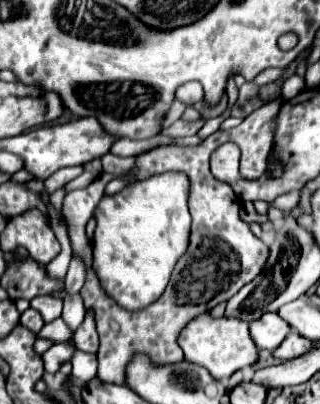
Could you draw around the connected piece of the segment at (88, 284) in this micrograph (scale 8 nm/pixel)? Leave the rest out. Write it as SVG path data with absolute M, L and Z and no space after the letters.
M277 98L277 100L271 100L267 102L265 106L261 106L259 110L255 110L251 116L247 116L243 120L243 124L239 124L237 128L231 128L231 130L219 130L215 134L211 134L209 138L205 138L199 146L161 146L161 148L155 148L155 150L149 150L145 154L139 154L135 158L135 164L129 172L125 174L119 174L117 178L121 176L131 176L131 182L141 182L145 180L145 176L157 176L157 174L163 174L163 172L183 172L189 182L191 182L191 188L189 188L189 212L191 212L191 240L189 240L189 248L187 252L179 258L179 262L175 264L175 270L171 274L171 280L165 288L165 292L161 294L159 300L155 300L153 304L149 304L147 308L143 310L137 310L137 312L129 312L125 308L121 308L99 284L99 278L93 270L93 244L91 240L87 238L85 234L85 226L87 226L87 220L93 216L93 210L97 208L99 200L103 198L103 190L105 186L113 180L113 174L107 174L107 172L101 172L87 188L83 190L71 190L67 196L65 196L65 202L63 202L63 218L67 220L67 228L69 228L69 240L71 240L71 248L73 248L73 256L83 260L85 264L85 270L87 270L87 276L85 276L85 284L81 288L81 298L83 298L83 304L85 304L85 310L93 310L95 314L95 324L97 324L97 334L99 334L99 352L97 352L97 360L99 360L99 372L97 376L103 380L103 382L111 382L111 384L125 384L125 368L129 364L129 360L133 358L135 352L145 352L151 356L153 362L163 362L163 364L169 364L169 362L181 362L183 360L183 352L181 348L177 346L177 336L181 332L181 328L197 318L199 314L203 312L209 312L211 308L215 308L219 302L225 302L229 298L233 298L245 284L249 284L259 272L261 268L265 266L265 256L269 256L269 248L257 238L253 236L253 232L249 230L249 226L239 218L239 206L241 206L241 200L235 196L233 188L221 180L215 180L211 170L209 170L209 156L213 154L213 150L217 150L221 144L225 142L235 142L239 148L241 148L241 176L243 178L261 178L265 174L265 164L267 164L267 156L273 148L273 136L275 136L275 120L277 120L277 114L283 106L283 98Z

